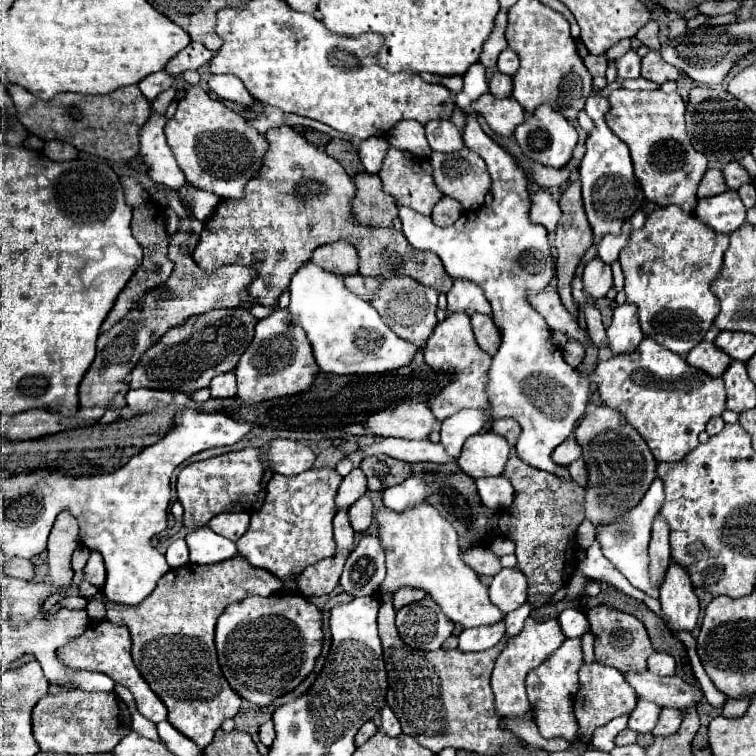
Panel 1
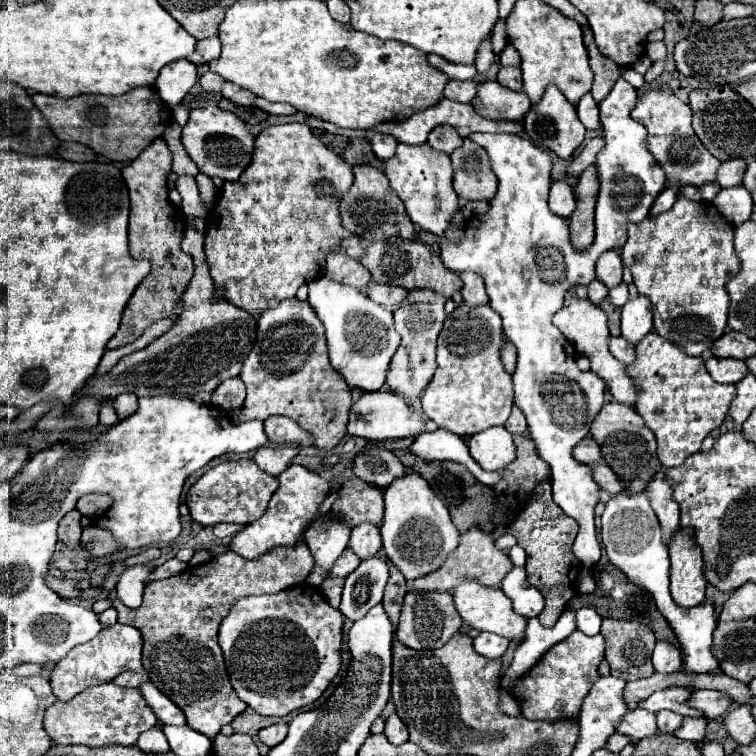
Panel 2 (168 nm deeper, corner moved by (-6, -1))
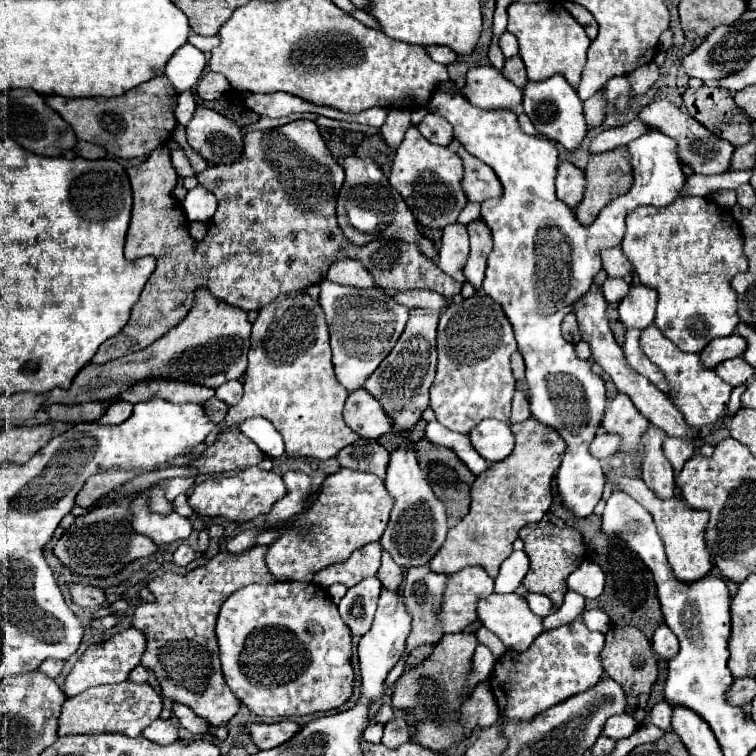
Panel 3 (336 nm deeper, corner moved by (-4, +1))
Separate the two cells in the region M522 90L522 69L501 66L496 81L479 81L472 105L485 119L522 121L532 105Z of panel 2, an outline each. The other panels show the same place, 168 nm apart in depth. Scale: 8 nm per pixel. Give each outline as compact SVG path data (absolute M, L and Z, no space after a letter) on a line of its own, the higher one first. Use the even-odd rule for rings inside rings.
M500 67L496 81L513 91L523 90L522 69L520 67Z
M483 80L479 81L472 105L485 119L522 121L532 103L522 90L513 91L495 80Z

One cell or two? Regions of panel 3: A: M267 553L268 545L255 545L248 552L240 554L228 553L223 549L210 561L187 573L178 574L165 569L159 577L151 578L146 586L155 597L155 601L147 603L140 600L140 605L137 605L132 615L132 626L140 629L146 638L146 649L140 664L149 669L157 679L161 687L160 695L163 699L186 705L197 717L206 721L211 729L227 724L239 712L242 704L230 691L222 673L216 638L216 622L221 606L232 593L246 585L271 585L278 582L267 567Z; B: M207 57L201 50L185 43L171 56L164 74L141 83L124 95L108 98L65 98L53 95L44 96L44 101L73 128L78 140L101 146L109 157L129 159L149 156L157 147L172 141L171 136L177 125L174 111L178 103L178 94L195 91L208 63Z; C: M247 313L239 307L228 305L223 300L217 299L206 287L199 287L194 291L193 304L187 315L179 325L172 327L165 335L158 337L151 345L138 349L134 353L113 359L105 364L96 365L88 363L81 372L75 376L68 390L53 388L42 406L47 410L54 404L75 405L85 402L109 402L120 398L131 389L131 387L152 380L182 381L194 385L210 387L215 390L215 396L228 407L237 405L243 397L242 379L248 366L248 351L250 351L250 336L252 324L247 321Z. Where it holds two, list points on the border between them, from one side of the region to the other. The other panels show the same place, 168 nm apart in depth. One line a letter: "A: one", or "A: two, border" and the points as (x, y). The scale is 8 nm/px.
A: one
B: two, border (164, 74), (169, 84), (178, 93)
C: two, border (241, 379), (225, 381), (214, 389)

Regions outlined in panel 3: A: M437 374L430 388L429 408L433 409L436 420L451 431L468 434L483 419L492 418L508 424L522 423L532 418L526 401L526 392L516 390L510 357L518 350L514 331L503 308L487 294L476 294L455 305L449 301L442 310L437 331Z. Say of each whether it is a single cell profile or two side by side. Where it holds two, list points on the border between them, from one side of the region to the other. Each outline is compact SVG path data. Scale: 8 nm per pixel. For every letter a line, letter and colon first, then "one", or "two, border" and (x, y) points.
A: two, border (516, 390), (512, 396), (508, 421)

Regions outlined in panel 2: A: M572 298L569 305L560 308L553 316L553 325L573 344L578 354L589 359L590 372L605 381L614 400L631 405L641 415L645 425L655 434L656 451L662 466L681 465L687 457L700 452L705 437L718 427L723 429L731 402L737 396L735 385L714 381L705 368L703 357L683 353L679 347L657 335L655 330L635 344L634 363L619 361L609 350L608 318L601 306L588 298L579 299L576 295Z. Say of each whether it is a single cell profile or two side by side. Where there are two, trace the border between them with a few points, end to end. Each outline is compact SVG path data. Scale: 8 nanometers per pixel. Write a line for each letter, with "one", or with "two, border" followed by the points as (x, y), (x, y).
A: two, border (626, 364), (625, 370), (637, 388), (637, 400), (634, 406)

